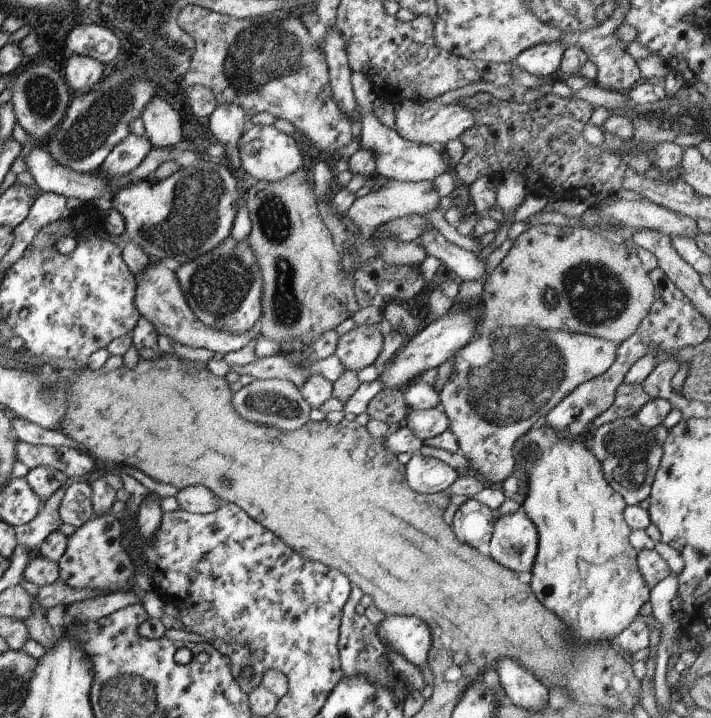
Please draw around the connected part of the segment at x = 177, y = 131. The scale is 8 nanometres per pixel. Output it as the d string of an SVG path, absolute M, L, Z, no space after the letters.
M156 94L140 113L144 137L152 148L182 146L180 116L168 104L165 95Z

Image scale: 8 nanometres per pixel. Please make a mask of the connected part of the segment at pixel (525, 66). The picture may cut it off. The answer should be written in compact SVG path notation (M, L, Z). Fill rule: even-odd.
M559 41L540 43L521 52L513 62L518 70L547 79L558 71L565 48L563 42Z

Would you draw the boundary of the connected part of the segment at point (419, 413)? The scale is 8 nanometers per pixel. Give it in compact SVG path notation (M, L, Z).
M439 407L409 411L402 424L421 442L448 430L448 419Z

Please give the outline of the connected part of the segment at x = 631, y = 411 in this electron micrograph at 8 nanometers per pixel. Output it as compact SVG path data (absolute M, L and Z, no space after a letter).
M621 382L616 388L613 403L599 414L591 424L597 429L613 420L635 417L639 410L652 399L643 391L640 384Z

